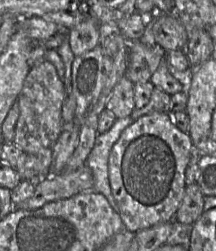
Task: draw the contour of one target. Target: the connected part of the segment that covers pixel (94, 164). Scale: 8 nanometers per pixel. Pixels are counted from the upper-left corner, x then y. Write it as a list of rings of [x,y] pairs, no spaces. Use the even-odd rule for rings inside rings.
[[[131,116],[117,118],[107,132],[98,134],[86,162],[93,174],[94,190],[101,193],[108,200],[114,211],[118,213],[119,209],[109,180],[109,158],[111,150],[118,141],[121,133],[133,122],[134,120]]]

